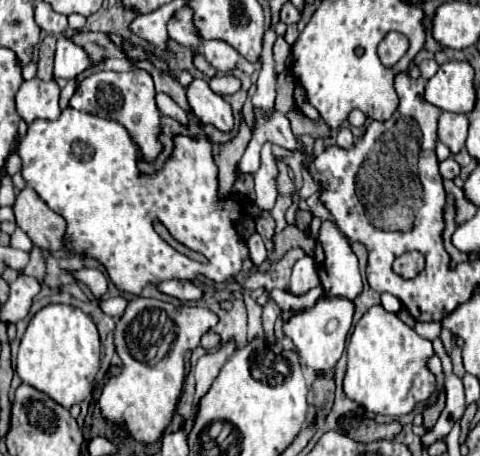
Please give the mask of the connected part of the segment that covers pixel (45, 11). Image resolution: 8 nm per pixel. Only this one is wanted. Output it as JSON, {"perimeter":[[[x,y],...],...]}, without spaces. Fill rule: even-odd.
{"perimeter":[[[39,1],[35,5],[35,23],[43,31],[47,31],[49,35],[55,35],[55,37],[63,35],[65,29],[67,29],[67,17],[61,15],[61,13],[55,13],[51,9],[51,5],[45,3],[45,1]]]}

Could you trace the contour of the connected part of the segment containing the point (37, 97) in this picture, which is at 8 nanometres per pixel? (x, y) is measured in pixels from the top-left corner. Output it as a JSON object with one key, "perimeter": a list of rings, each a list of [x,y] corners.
{"perimeter":[[[31,79],[23,81],[17,91],[17,113],[31,125],[35,119],[57,119],[59,117],[59,87],[55,81]]]}

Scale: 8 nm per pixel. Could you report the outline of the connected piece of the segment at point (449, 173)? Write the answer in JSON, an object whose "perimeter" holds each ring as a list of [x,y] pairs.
{"perimeter":[[[449,157],[449,159],[439,163],[439,171],[441,171],[443,179],[455,179],[459,175],[459,171],[461,171],[461,165],[453,157]]]}

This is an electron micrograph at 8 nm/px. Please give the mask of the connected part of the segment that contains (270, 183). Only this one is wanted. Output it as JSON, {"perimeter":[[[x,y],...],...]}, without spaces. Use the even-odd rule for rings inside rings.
{"perimeter":[[[271,143],[263,145],[261,149],[261,167],[255,173],[255,205],[259,209],[271,211],[275,205],[275,199],[279,195],[277,191],[277,163],[271,153]]]}

